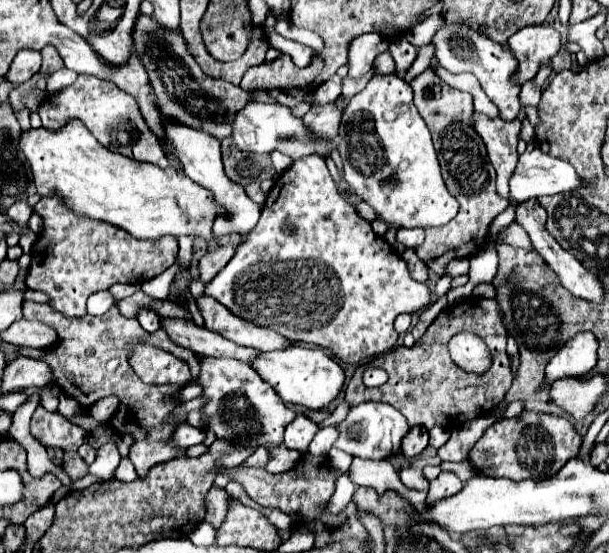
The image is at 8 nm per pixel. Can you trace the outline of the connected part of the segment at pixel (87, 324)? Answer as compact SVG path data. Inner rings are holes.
M25 301L23 311L47 311L47 323L57 329L59 337L65 337L65 341L55 343L55 347L19 349L19 355L45 361L51 367L51 383L59 385L61 391L65 391L67 395L77 399L79 407L85 407L83 417L69 419L73 425L85 429L87 433L93 433L103 421L89 417L87 407L95 405L103 397L115 395L119 399L119 407L113 413L113 417L105 419L105 423L109 427L113 427L113 431L117 435L131 435L133 437L135 443L129 449L129 457L131 457L137 471L145 471L145 475L147 475L147 471L153 465L171 461L179 455L185 455L183 447L169 443L173 431L179 425L179 421L171 419L171 413L179 405L179 391L183 389L183 385L145 385L145 383L141 383L139 377L135 375L135 371L127 365L127 353L131 351L131 345L137 345L137 343L163 345L163 349L169 347L167 351L179 351L179 359L189 363L191 377L197 379L201 369L199 369L197 355L191 349L175 345L163 329L159 329L155 333L143 331L143 327L137 323L137 319L125 319L117 311L115 305L101 317L91 317L91 315L67 317L67 315L55 311L51 305L35 303L35 301Z

